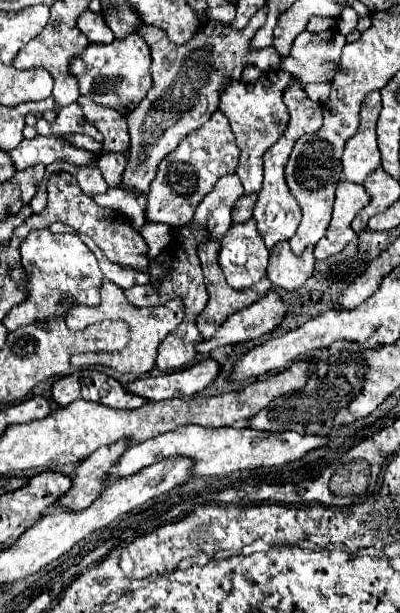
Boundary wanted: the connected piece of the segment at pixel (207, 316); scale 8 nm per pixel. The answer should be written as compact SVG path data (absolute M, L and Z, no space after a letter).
M208 240L208 242L212 242L212 244L202 242L202 244L198 246L197 250L200 262L202 262L205 284L208 286L208 294L210 294L210 300L208 300L208 304L206 304L204 312L200 312L200 316L196 318L196 326L200 328L200 334L204 336L204 340L212 338L212 334L214 334L214 332L216 332L216 328L218 328L218 326L226 320L226 316L230 316L230 314L234 314L234 312L238 312L238 310L242 310L242 308L250 306L252 302L260 300L260 298L262 298L262 296L264 296L264 294L272 288L270 280L266 280L266 278L262 278L256 286L250 286L250 288L246 288L246 290L234 290L234 288L230 288L230 286L224 282L226 278L224 278L224 274L222 274L220 264L218 264L220 242L218 240Z

